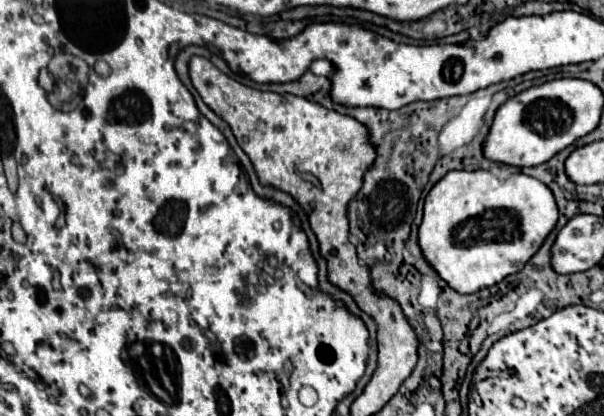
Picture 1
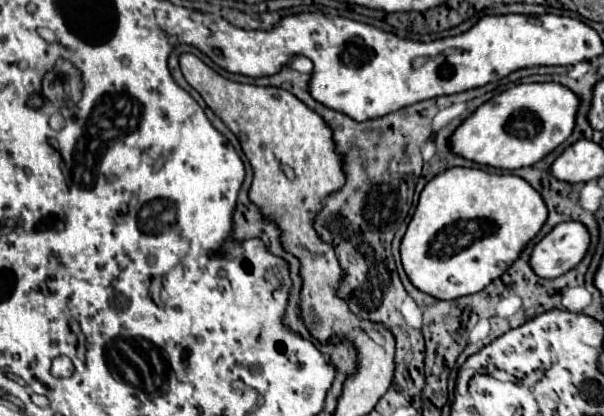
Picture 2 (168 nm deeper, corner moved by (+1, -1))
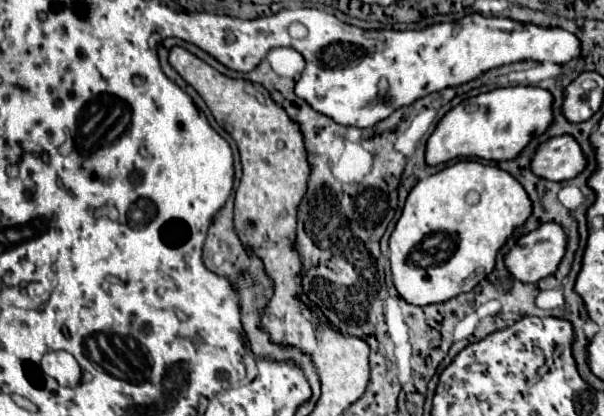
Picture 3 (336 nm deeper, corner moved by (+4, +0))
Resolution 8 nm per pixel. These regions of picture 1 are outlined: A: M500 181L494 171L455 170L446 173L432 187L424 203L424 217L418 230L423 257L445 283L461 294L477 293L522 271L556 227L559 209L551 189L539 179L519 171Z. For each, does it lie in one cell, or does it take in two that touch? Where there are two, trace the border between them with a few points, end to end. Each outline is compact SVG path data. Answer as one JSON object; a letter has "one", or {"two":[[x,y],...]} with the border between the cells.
{"A":"one"}

